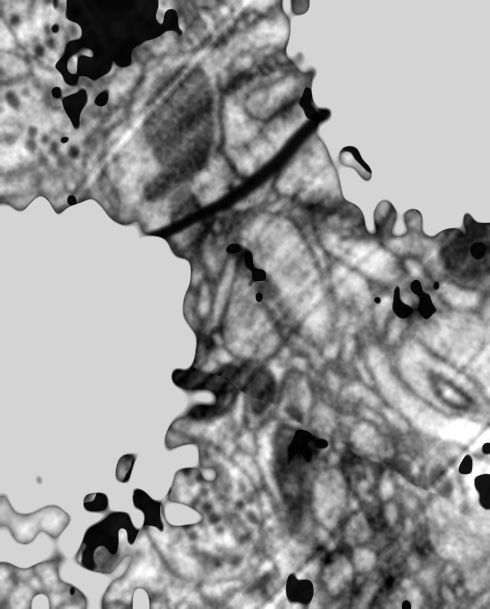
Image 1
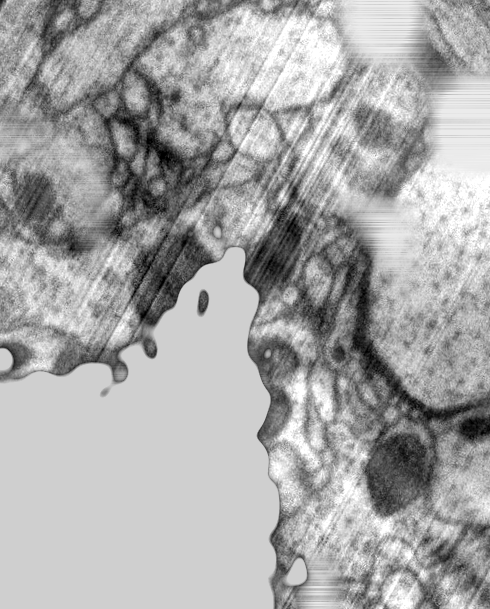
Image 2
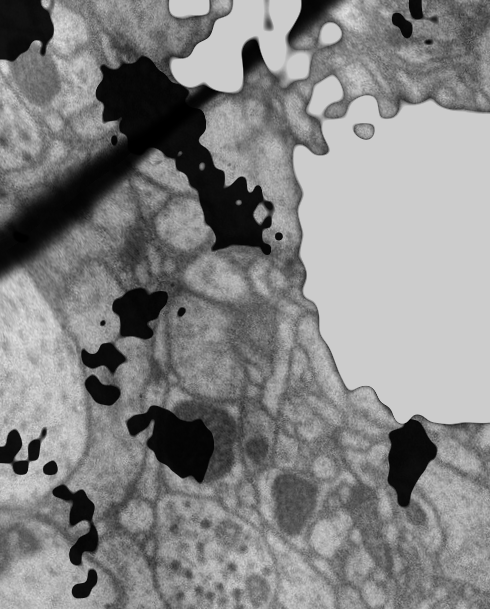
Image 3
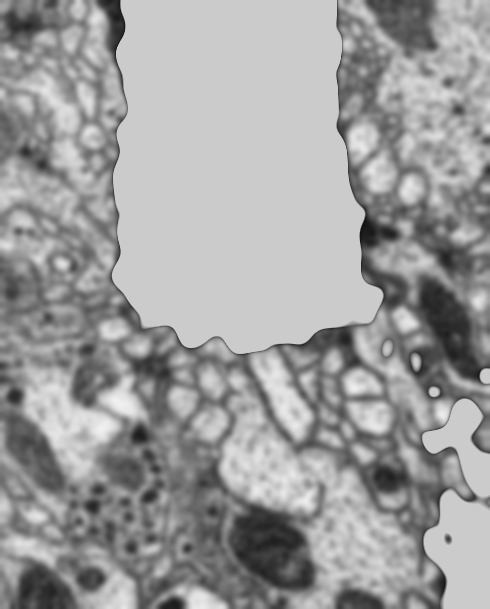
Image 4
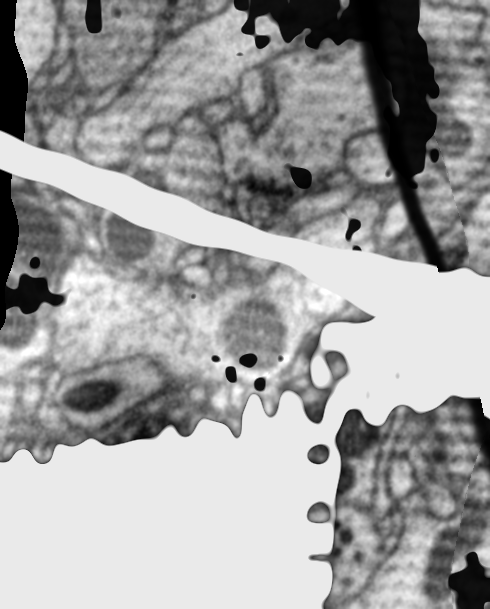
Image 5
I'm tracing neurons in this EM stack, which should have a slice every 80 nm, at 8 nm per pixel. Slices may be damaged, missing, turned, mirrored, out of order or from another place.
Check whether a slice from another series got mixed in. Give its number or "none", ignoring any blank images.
4

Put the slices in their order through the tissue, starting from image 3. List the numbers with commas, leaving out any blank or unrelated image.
3, 1, 5, 2

